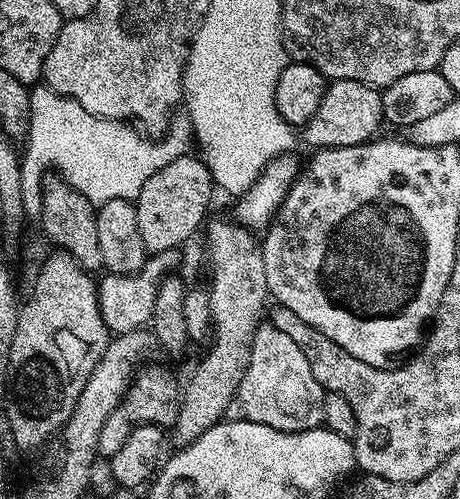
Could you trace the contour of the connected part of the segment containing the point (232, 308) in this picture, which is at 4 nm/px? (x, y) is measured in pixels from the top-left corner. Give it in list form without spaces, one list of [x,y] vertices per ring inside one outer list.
[[[230,218],[213,219],[205,227],[207,263],[211,266],[211,284],[209,284],[209,305],[213,313],[209,340],[211,348],[208,349],[207,356],[196,365],[191,380],[182,388],[181,413],[177,413],[177,421],[173,428],[176,443],[174,446],[179,449],[187,447],[193,441],[197,441],[201,433],[224,422],[229,405],[236,402],[239,386],[245,377],[245,369],[249,369],[253,353],[253,337],[260,323],[264,322],[265,308],[269,303],[260,240],[237,221]]]

